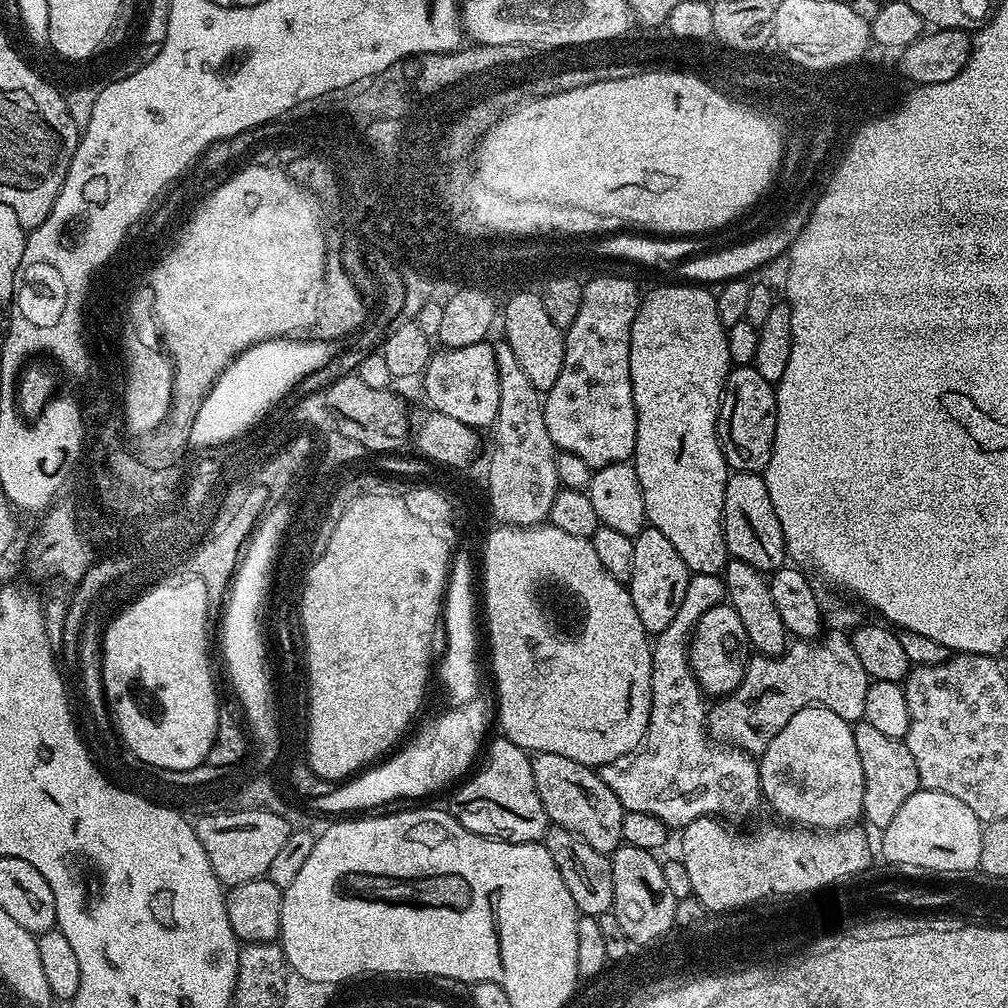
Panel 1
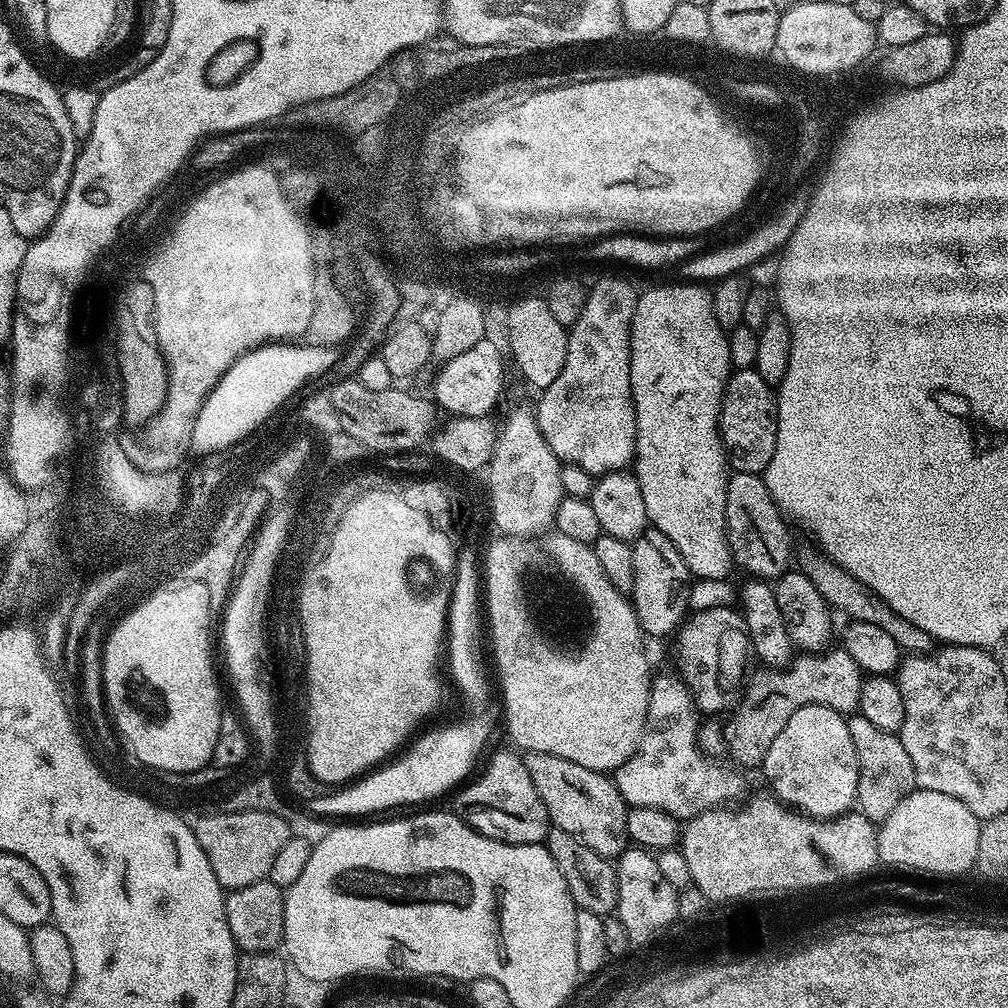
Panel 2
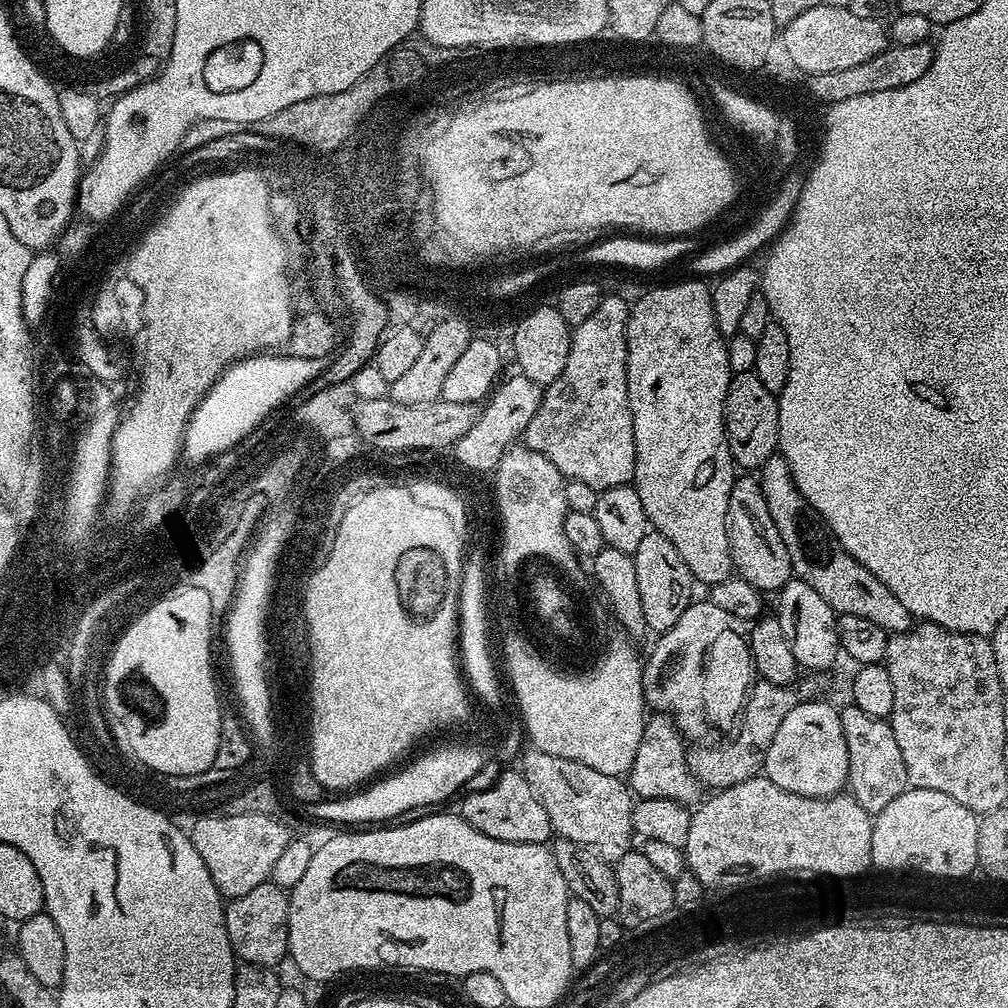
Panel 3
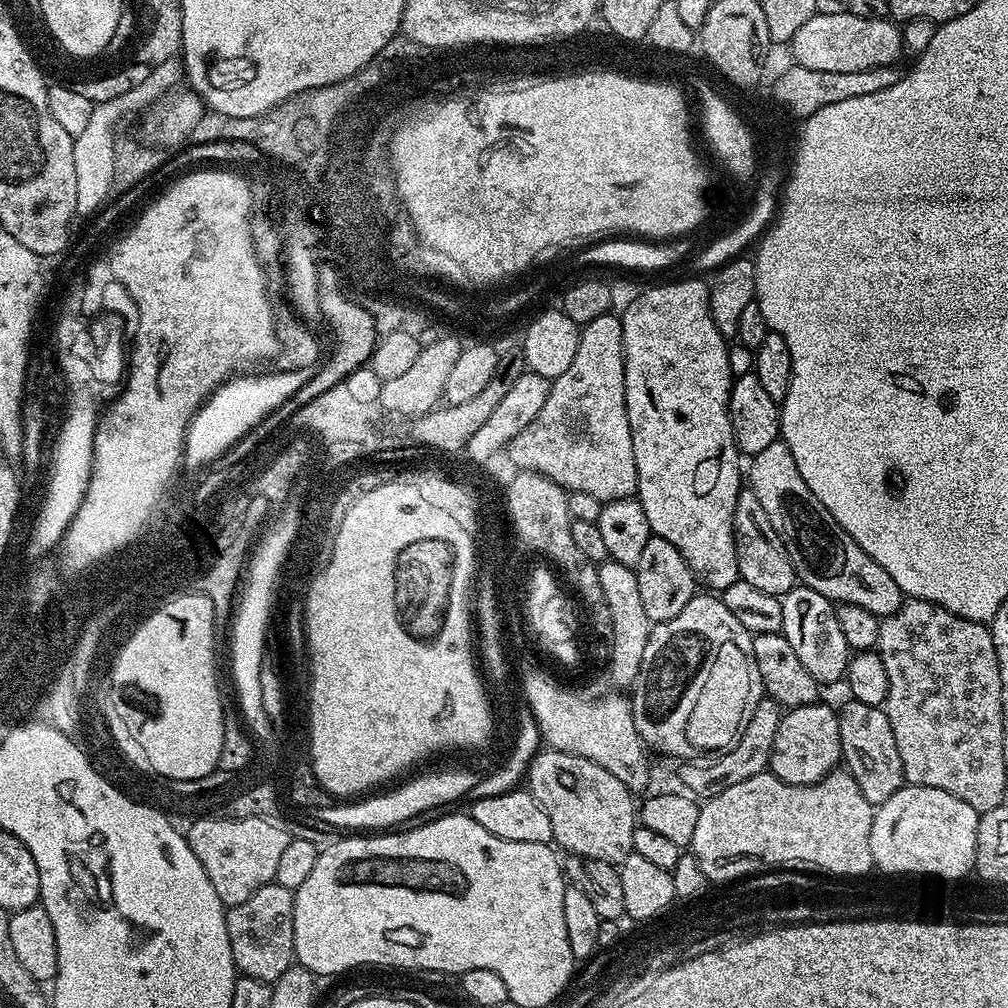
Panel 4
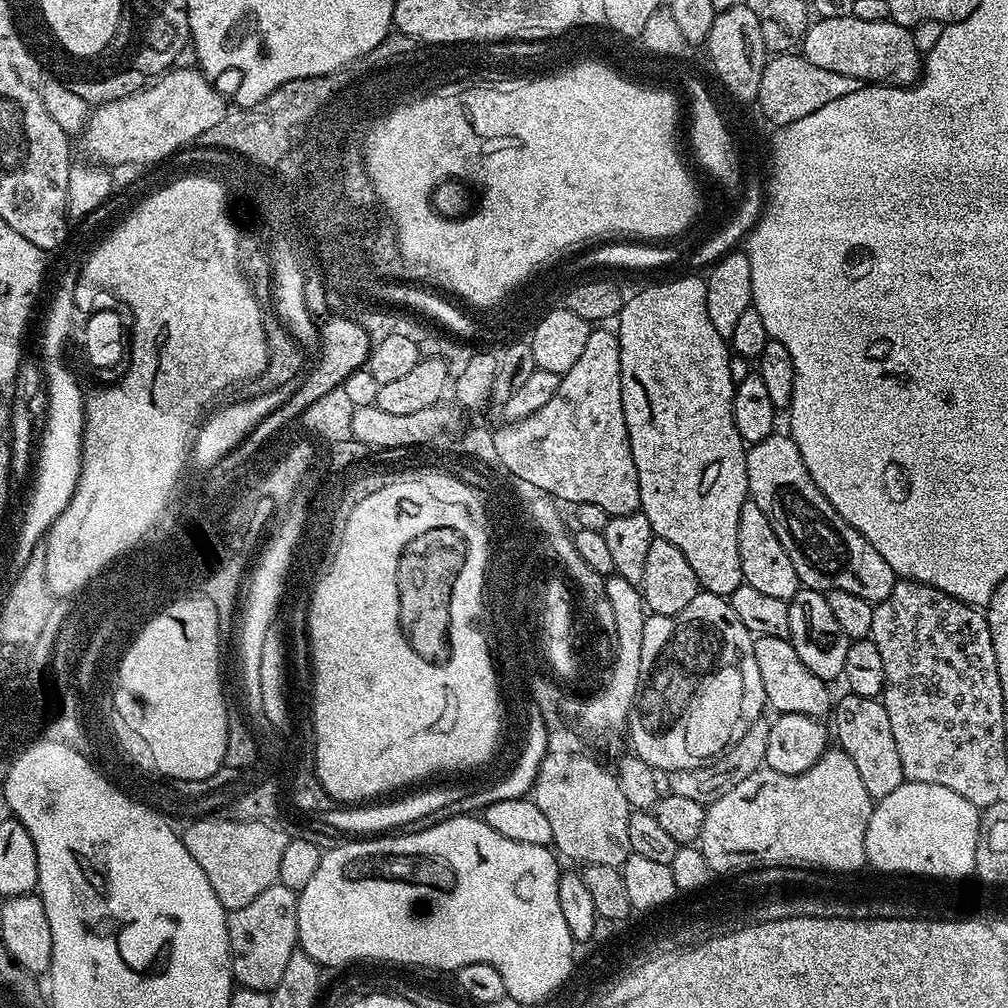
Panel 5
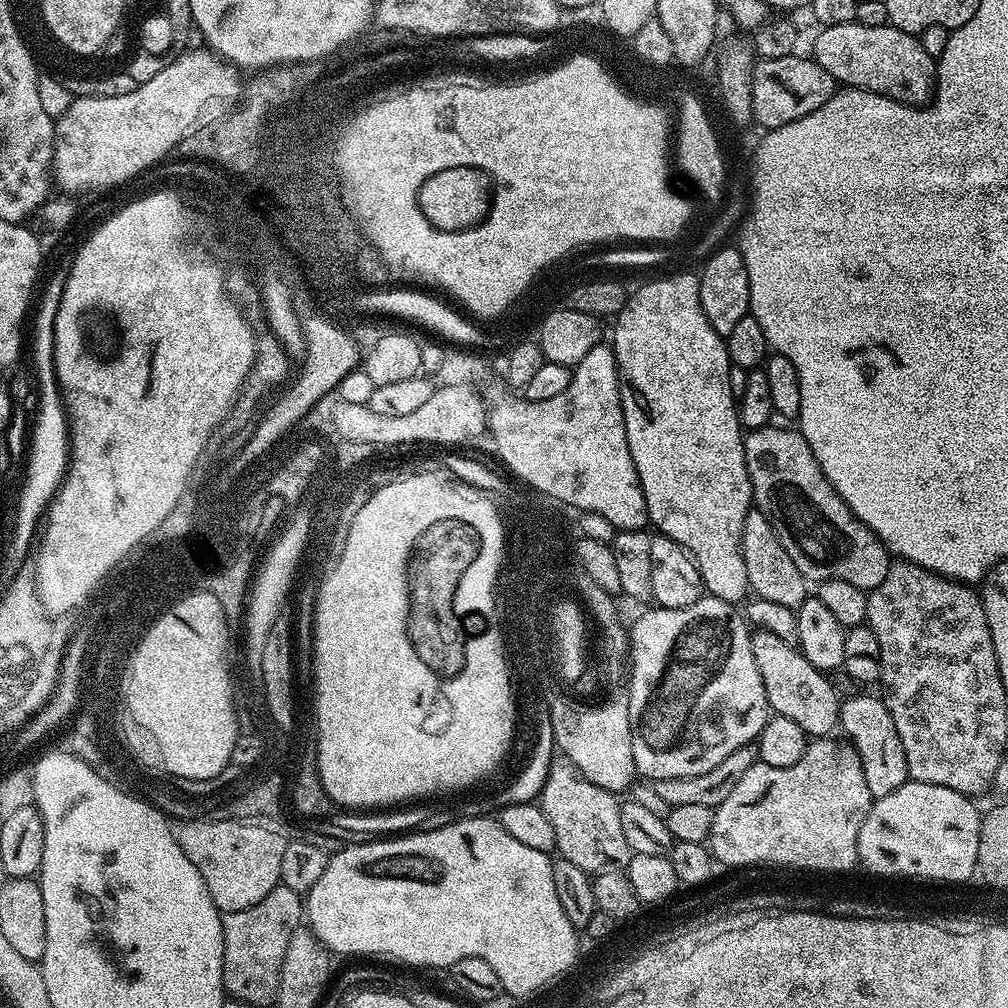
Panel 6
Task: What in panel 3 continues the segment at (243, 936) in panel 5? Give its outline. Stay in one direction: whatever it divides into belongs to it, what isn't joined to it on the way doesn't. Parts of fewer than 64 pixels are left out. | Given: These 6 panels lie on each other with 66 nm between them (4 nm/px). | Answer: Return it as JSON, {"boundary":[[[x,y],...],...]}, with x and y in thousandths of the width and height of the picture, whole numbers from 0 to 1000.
{"boundary":[[[269,875],[252,879],[245,887],[229,890],[222,899],[222,918],[231,945],[243,957],[269,961],[286,948],[286,895],[283,882]]]}

